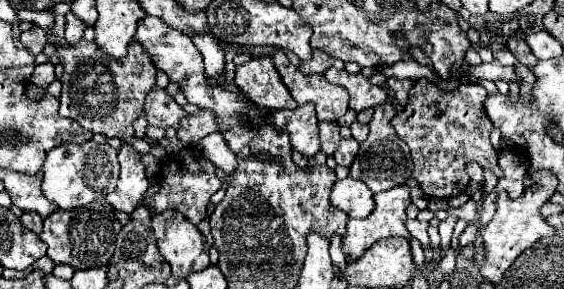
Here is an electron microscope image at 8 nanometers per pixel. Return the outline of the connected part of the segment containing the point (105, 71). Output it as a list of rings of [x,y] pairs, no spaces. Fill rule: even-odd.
[[[81,39],[71,47],[57,45],[57,55],[65,69],[61,77],[63,91],[59,113],[75,119],[91,133],[103,133],[107,137],[135,143],[133,121],[143,113],[145,95],[155,85],[155,67],[145,47],[133,41],[123,59],[107,59],[107,55],[99,55],[99,51],[95,51],[95,43]],[[87,59],[93,61],[87,63]]]

